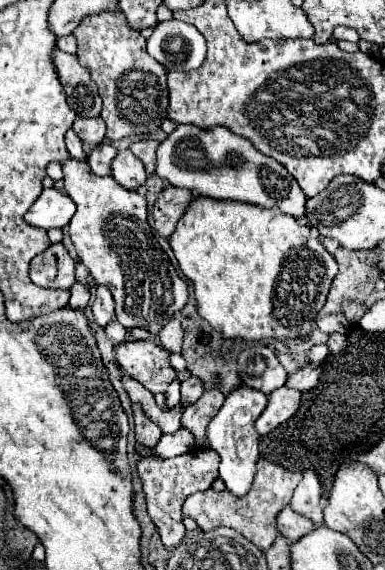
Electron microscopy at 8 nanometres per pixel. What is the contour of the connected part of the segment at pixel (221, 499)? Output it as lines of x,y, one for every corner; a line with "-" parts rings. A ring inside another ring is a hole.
260,457
258,459
258,471
254,475
254,483
244,497
230,495
230,491
226,491
226,489
224,491
206,489
202,493
190,495
184,501
182,513
186,517
192,517
202,531
210,531
210,529
216,529
220,525
234,527
238,533
242,533
246,539
250,539
258,549
266,551
278,535
278,529
276,529
278,511
290,503
292,493
294,493
296,485
300,483
300,479
302,479
302,471
288,471
288,469

